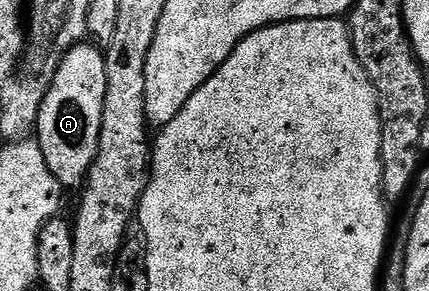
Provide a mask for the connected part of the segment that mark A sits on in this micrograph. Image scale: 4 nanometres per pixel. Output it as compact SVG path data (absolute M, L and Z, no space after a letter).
M91 43L74 45L61 59L61 67L57 67L57 75L53 75L53 83L41 103L37 140L41 147L41 155L45 155L45 163L49 171L58 179L64 190L78 190L87 180L87 172L91 169L93 159L97 155L97 147L101 139L101 111L105 107L105 53L102 48Z

